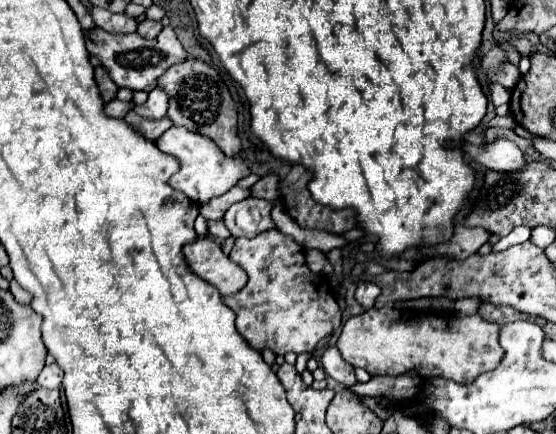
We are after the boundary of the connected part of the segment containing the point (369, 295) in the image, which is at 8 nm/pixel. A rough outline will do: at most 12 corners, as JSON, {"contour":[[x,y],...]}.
{"contour":[[357,286],[355,298],[363,310],[373,308],[379,286]]}

